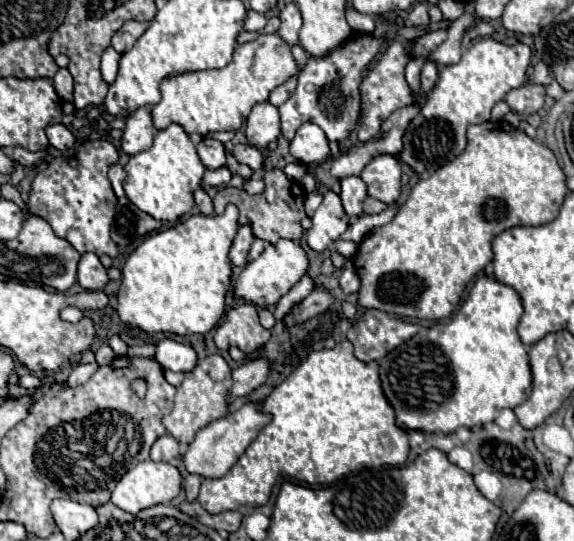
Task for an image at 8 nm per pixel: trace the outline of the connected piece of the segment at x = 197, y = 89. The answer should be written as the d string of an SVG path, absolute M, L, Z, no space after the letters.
M258 35L254 41L238 45L232 61L222 69L208 69L196 73L184 73L164 79L160 85L162 99L152 107L152 119L156 129L166 129L176 123L184 127L188 135L214 133L214 131L238 131L254 103L268 101L274 87L282 85L296 73L296 61L290 53L290 45L278 35Z

